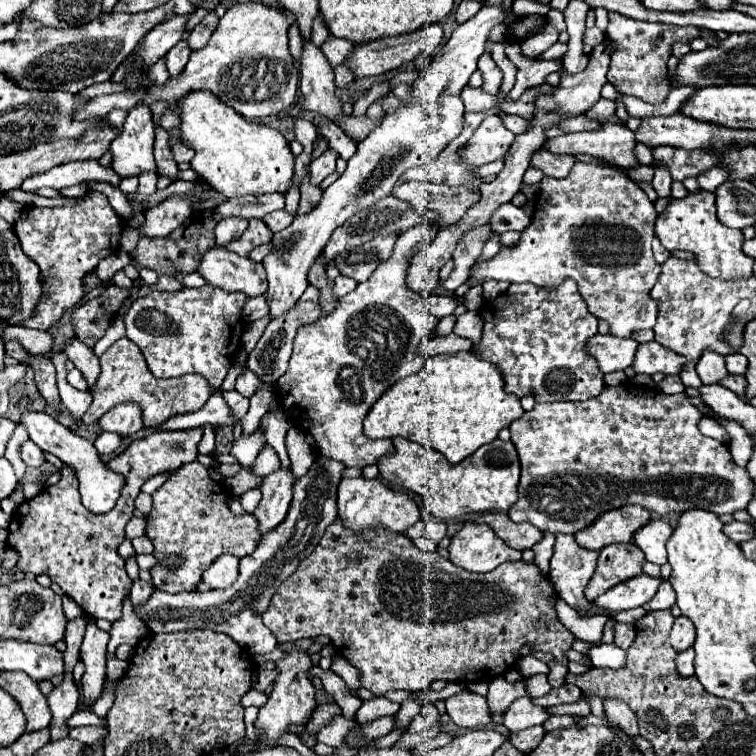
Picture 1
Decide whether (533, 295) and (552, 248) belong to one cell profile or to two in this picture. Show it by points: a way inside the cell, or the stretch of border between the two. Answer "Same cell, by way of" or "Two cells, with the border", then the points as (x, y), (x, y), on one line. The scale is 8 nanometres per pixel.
Two cells, with the border (511, 284), (529, 283), (544, 289), (554, 290), (563, 284), (566, 279), (571, 279), (576, 282), (579, 294), (583, 297), (589, 312), (598, 320)

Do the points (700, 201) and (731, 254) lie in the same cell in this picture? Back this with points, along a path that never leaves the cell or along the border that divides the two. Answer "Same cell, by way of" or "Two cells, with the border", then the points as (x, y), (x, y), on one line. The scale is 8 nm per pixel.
Same cell, by way of (704, 215)

